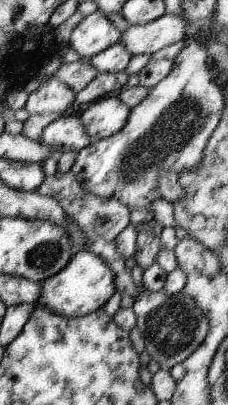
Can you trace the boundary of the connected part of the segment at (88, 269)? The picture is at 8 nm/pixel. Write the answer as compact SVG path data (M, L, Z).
M76 248L71 261L57 275L45 279L40 284L41 291L39 291L37 305L47 307L51 313L69 319L83 317L103 308L116 291L115 275L111 267L101 257L83 248Z

